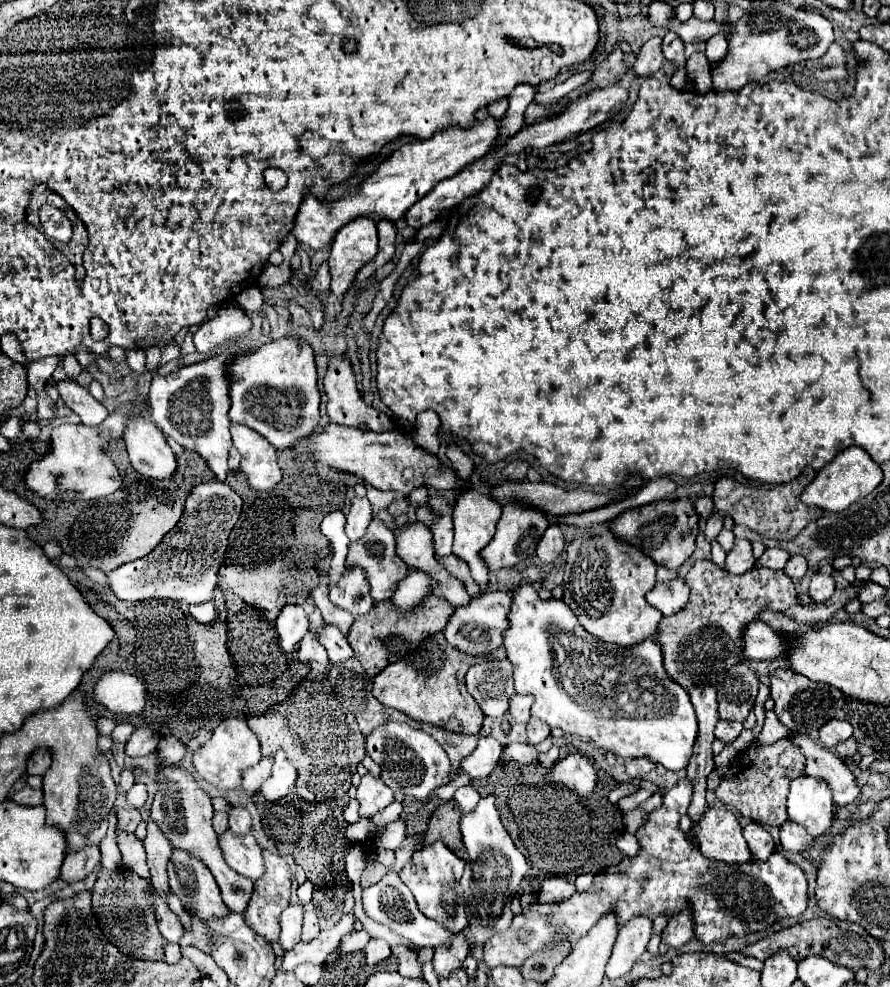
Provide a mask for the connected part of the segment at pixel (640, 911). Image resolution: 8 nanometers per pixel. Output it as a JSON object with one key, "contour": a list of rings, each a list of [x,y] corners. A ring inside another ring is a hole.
{"contour":[[[688,778],[680,780],[662,798],[662,806],[646,814],[642,828],[638,828],[636,838],[640,840],[640,852],[632,858],[624,858],[606,872],[598,872],[586,892],[576,892],[556,904],[534,904],[516,914],[506,932],[494,934],[484,944],[486,964],[490,968],[500,964],[522,968],[532,954],[554,942],[556,936],[568,940],[574,948],[610,910],[618,920],[618,930],[634,916],[654,920],[656,916],[672,918],[682,910],[690,910],[694,938],[702,944],[726,942],[732,936],[744,938],[750,932],[772,926],[776,920],[800,916],[808,906],[806,876],[780,852],[772,852],[766,862],[752,860],[746,864],[726,864],[702,856],[700,848],[680,830],[680,818],[686,814],[692,794],[692,782]]]}

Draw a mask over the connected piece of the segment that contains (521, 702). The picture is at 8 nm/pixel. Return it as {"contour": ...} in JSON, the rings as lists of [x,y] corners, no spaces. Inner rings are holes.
{"contour":[[[514,694],[510,698],[510,706],[508,706],[508,712],[510,716],[516,720],[516,722],[528,722],[530,720],[530,706],[532,706],[534,698],[532,696],[520,696],[520,694]]]}

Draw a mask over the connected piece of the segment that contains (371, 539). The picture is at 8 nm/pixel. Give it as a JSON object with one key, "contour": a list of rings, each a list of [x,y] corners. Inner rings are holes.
{"contour":[[[374,518],[366,530],[366,536],[362,540],[358,540],[358,544],[350,544],[350,552],[346,558],[346,566],[354,568],[360,566],[366,572],[368,584],[370,584],[370,596],[374,600],[388,600],[390,592],[394,590],[394,584],[400,576],[406,576],[408,566],[400,560],[400,556],[396,554],[396,544],[394,544],[394,534],[384,526],[384,522],[380,518]]]}

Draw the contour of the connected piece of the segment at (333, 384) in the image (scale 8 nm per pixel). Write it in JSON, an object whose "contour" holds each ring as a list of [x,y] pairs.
{"contour":[[[338,356],[330,360],[330,366],[324,378],[324,392],[328,396],[326,410],[332,422],[340,426],[366,424],[366,428],[380,434],[392,428],[392,420],[386,414],[366,406],[364,400],[360,398],[356,388],[356,378],[348,358]]]}

